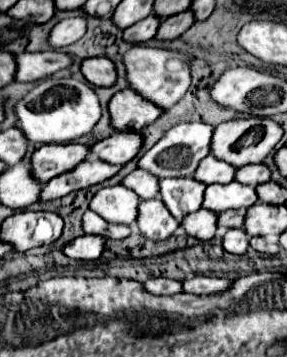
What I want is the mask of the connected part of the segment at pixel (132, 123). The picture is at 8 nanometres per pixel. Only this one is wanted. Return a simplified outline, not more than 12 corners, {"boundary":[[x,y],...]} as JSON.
{"boundary":[[131,89],[109,101],[111,125],[141,131],[163,111]]}

